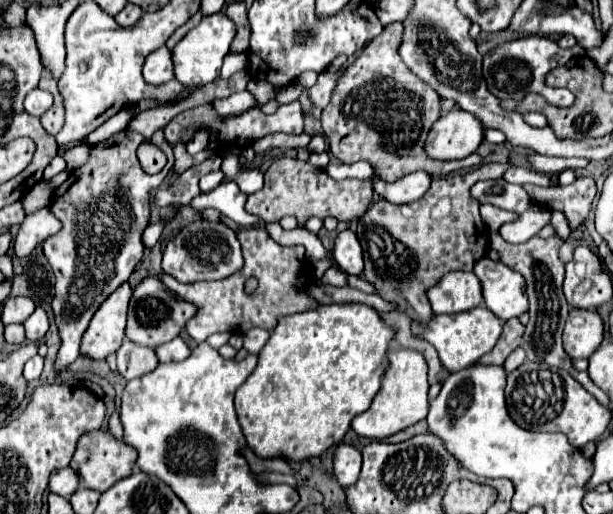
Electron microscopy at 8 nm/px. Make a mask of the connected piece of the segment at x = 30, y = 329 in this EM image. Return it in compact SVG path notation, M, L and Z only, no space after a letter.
M37 307L29 317L27 321L23 323L25 325L25 335L29 341L39 341L45 337L47 329L49 329L49 319L47 319L47 313L43 307Z

